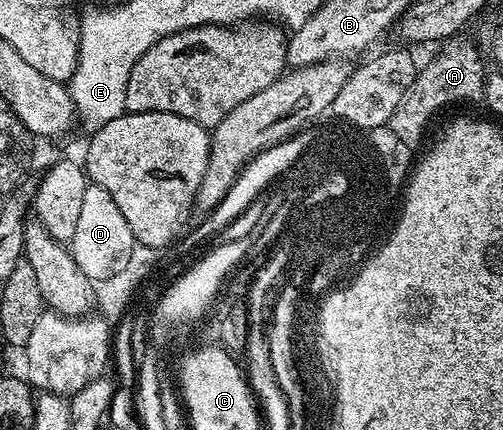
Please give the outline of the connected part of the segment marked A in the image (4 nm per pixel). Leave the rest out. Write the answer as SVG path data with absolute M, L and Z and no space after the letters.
M448 40L438 47L439 50L427 63L418 67L415 82L405 88L405 96L397 108L393 108L393 116L389 130L404 147L415 148L427 134L427 125L438 116L442 110L450 106L463 106L466 102L480 102L485 98L485 73L483 62L479 59L479 50L471 42Z

